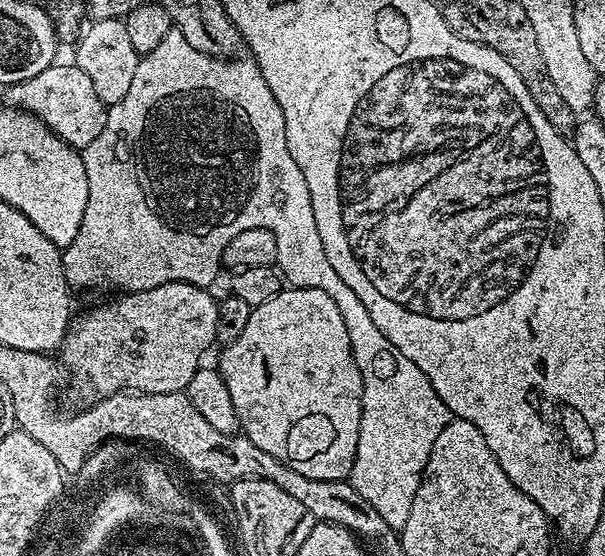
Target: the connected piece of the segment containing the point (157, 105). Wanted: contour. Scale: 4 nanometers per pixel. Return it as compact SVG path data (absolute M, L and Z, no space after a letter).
M173 30L166 33L153 51L141 55L138 61L138 69L134 69L134 81L130 84L130 89L126 92L126 97L122 97L120 103L111 104L108 107L108 116L106 125L102 125L102 133L90 141L88 147L83 148L84 164L86 165L86 185L88 186L88 200L86 201L86 213L82 217L82 225L70 241L68 247L62 251L62 269L68 282L68 286L73 289L79 287L124 287L125 292L145 291L154 289L158 285L167 283L189 283L195 287L211 288L212 282L216 279L216 274L222 271L222 260L226 245L238 233L246 229L266 229L274 233L278 245L275 266L278 268L281 276L293 287L309 287L310 289L322 289L322 293L330 293L330 298L334 300L334 305L338 305L338 313L342 313L342 321L346 321L346 333L350 333L350 349L354 353L354 361L362 373L362 417L360 418L360 428L358 429L358 449L356 450L356 460L352 466L350 482L370 505L374 505L376 512L386 520L386 525L397 529L406 525L406 517L410 517L410 505L414 505L414 497L418 493L420 478L424 475L426 461L434 449L434 440L438 433L447 425L450 418L448 406L434 393L434 385L410 361L410 357L398 353L382 333L378 333L378 325L374 325L374 320L370 313L366 313L366 305L354 297L354 289L334 273L330 261L326 257L326 249L322 249L322 237L318 237L318 225L314 221L314 205L310 201L310 189L306 189L306 177L302 177L302 169L294 165L294 157L290 157L290 149L286 145L286 117L284 110L274 101L274 93L266 85L266 77L258 69L256 60L251 57L217 57L200 53L182 37L182 33Z

